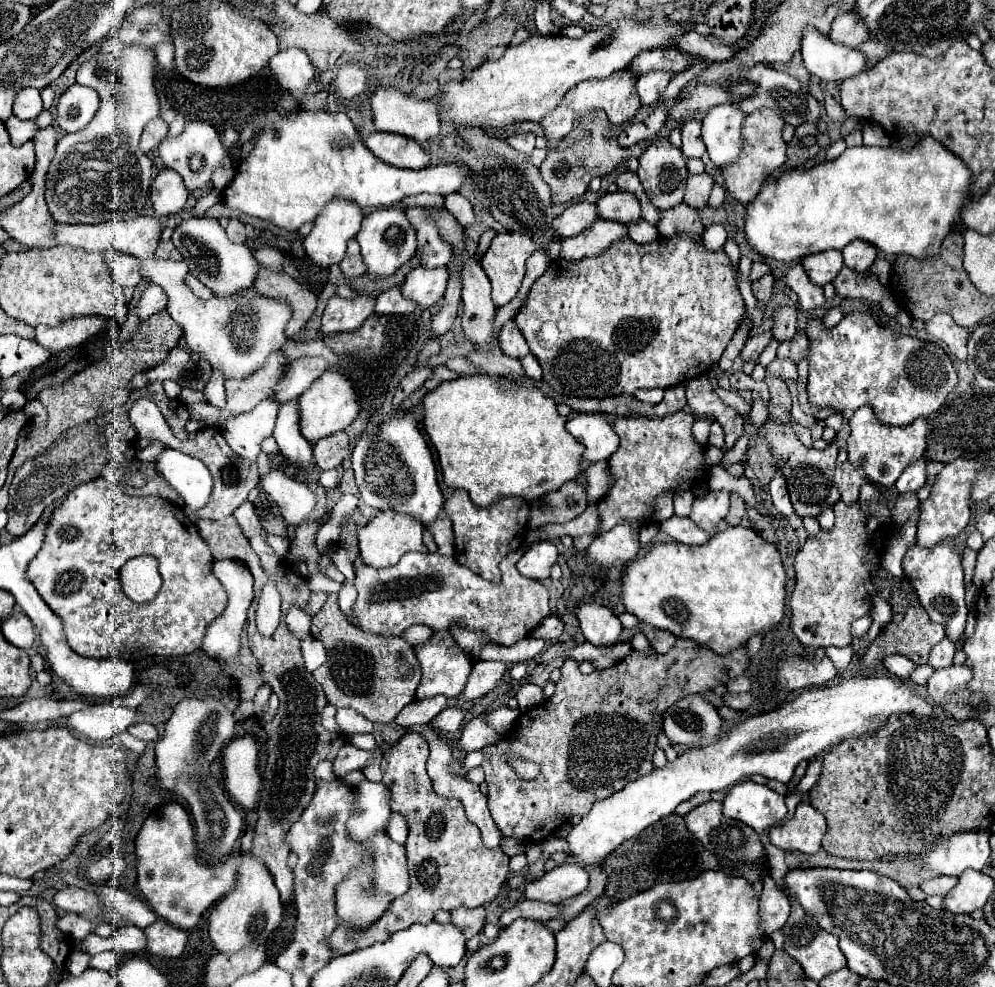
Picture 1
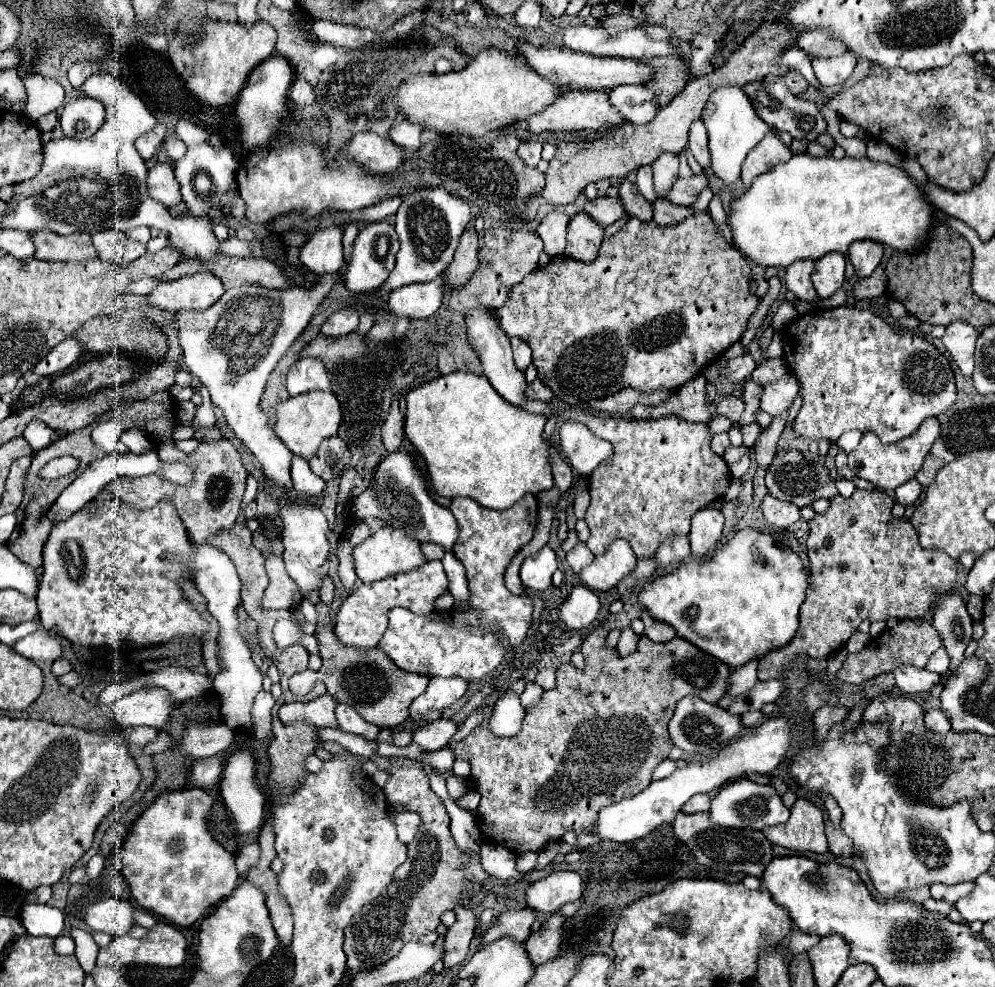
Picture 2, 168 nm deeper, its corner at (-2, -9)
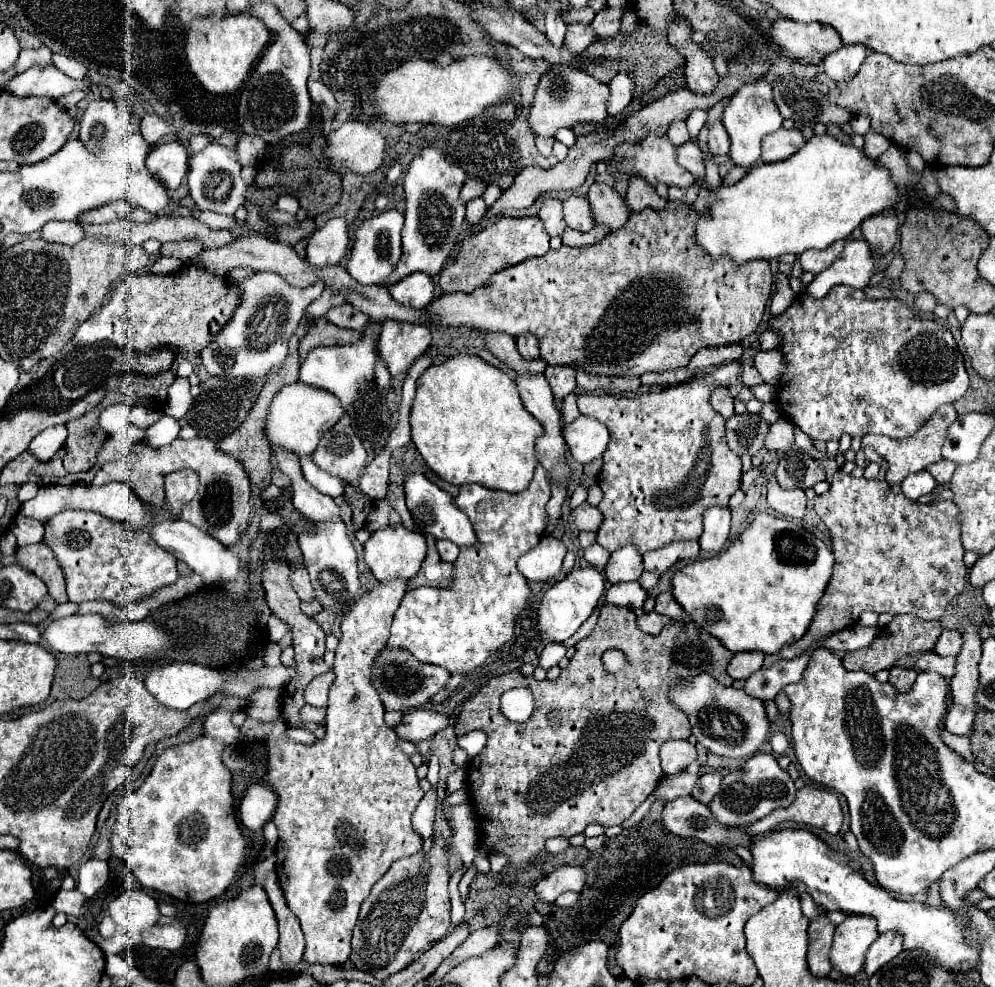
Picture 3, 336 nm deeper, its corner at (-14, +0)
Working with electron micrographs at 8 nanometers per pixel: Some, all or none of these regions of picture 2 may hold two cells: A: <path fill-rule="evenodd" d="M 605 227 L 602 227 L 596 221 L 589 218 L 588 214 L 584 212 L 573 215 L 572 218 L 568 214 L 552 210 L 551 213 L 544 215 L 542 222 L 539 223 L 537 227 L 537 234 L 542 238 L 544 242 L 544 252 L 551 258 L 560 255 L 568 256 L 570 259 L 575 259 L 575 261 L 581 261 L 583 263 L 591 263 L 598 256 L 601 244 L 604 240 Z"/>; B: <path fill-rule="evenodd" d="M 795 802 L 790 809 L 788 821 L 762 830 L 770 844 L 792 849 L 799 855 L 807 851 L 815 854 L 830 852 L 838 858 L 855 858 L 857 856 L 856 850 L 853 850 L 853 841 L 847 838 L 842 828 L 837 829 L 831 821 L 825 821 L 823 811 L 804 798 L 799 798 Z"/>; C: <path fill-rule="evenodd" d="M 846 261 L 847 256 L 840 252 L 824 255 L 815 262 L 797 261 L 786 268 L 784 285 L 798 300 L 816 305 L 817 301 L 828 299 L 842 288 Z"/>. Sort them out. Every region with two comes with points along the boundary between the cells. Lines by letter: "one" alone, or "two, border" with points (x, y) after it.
A: two, border (571, 218), (566, 228), (566, 244), (563, 253)
B: two, border (825, 821), (824, 836), (829, 851)
C: two, border (815, 262), (810, 279), (818, 300)

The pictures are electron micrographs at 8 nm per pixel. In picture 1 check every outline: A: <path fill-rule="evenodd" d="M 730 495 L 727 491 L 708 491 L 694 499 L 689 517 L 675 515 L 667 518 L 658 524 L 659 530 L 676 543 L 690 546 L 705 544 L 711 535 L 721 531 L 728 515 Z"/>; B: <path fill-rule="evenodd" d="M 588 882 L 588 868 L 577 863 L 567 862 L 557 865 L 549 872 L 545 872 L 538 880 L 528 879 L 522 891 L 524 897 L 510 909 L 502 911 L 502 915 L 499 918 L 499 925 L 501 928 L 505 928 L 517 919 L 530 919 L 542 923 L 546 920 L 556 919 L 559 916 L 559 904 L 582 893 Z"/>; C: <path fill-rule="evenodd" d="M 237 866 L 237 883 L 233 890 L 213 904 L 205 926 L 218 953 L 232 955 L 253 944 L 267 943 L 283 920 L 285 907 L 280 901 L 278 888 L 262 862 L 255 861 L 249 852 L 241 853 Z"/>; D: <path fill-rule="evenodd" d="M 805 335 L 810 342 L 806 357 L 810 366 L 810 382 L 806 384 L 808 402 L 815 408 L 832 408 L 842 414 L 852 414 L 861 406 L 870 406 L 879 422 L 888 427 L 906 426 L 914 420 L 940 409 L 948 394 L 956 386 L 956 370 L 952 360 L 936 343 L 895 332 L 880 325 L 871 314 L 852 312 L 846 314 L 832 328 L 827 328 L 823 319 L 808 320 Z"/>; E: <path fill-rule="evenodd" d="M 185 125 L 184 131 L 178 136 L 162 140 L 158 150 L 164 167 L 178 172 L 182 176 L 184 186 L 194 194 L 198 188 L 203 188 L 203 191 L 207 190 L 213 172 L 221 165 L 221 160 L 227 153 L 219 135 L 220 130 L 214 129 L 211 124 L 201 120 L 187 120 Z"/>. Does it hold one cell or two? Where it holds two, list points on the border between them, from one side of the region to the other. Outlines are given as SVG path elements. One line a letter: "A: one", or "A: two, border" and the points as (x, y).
A: two, border (688, 517), (699, 527), (710, 535)
B: two, border (523, 898), (547, 901), (558, 905)
C: one
D: one
E: one

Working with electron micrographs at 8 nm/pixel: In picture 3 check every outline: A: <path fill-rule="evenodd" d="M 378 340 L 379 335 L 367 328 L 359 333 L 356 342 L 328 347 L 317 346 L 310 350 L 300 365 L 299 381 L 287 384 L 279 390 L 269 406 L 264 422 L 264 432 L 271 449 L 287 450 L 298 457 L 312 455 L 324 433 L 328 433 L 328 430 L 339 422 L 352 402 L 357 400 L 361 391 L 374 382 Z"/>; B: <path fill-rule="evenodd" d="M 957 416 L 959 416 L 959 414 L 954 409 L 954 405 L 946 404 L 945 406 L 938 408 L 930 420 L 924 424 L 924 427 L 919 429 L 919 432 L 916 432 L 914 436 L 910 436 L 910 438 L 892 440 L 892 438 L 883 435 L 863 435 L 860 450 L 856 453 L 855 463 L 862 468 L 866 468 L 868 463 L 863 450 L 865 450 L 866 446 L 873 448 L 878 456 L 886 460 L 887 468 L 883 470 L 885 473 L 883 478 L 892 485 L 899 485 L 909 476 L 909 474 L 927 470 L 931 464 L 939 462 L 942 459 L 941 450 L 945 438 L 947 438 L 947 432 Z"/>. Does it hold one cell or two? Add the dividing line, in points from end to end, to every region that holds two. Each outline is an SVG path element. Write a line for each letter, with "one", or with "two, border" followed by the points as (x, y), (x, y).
A: two, border (298, 381), (329, 391), (345, 410)
B: one

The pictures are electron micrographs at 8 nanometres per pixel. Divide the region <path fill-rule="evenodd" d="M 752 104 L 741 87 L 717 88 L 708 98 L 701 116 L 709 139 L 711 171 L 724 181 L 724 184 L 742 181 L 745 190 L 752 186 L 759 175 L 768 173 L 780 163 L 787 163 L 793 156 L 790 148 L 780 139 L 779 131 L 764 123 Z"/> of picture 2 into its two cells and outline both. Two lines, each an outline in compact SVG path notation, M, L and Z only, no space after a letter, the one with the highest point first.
M726 86L712 92L712 96L708 98L708 102L704 106L701 120L704 122L707 139L709 139L710 168L716 176L724 181L724 184L730 185L739 180L741 167L748 153L762 141L762 138L771 129L759 117L752 104L743 88Z
M768 130L762 141L748 153L742 167L739 180L744 189L750 188L759 175L768 173L780 163L787 163L793 156L790 148L779 137L779 131Z

